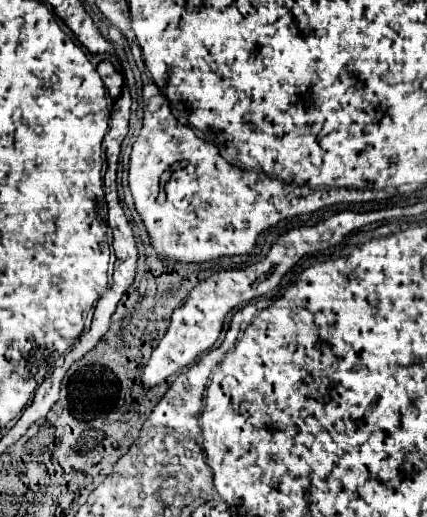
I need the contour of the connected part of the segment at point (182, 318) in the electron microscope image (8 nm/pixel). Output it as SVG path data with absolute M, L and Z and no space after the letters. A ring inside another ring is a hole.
M339 212L327 220L323 220L317 226L309 226L309 228L295 228L295 232L287 232L285 236L281 236L273 246L271 252L265 256L263 262L249 266L245 270L231 270L231 272L219 272L213 274L211 278L203 280L197 288L191 290L189 298L173 312L169 330L165 332L165 336L161 338L159 346L153 350L147 366L143 368L143 390L151 390L155 386L159 386L161 382L165 382L169 376L177 374L179 370L187 368L199 354L203 354L205 350L209 350L215 340L221 334L221 326L225 316L235 308L235 306L245 306L249 304L253 298L265 296L267 292L271 292L273 288L279 286L279 282L283 280L283 276L297 264L297 260L301 260L305 254L315 254L315 252L323 252L329 250L331 246L339 244L349 232L355 232L362 227L375 222L375 214L373 212Z

